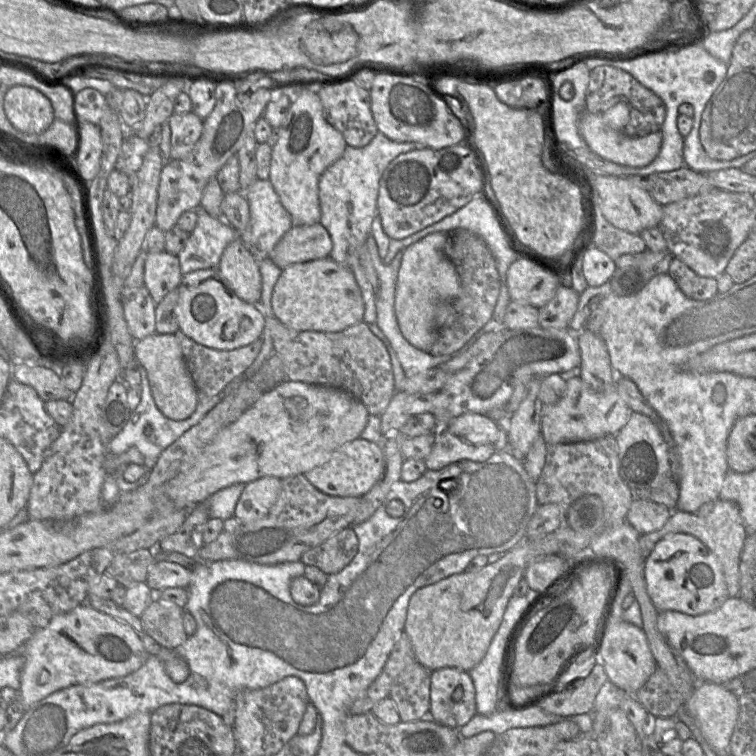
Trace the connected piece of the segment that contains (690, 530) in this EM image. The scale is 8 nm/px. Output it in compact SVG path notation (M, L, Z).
M717 499L712 512L707 517L699 517L696 513L674 510L667 522L658 530L641 534L639 546L643 559L646 559L656 543L670 533L686 533L700 540L718 559L724 575L729 598L738 596L740 591L740 560L747 537L746 527L736 504Z

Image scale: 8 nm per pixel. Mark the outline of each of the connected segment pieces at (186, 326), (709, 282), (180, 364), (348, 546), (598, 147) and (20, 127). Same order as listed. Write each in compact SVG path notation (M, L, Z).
M218 267L182 275L178 292L176 317L179 329L196 343L217 350L235 350L261 338L265 328L263 311L258 305L240 299Z
M672 258L667 275L689 299L706 301L718 293L716 279L698 276L678 258Z
M154 333L136 341L134 357L146 370L153 399L164 416L172 420L184 420L193 414L198 394L174 334Z
M349 527L306 551L300 562L315 566L327 575L332 575L343 570L353 560L357 551L358 538L353 528Z
M619 102L603 113L590 113L584 109L579 118L579 132L588 147L604 160L622 166L644 167L659 154L662 145L661 130L644 137L629 137L624 128L630 119L627 103Z
M16 85L4 96L4 112L12 126L20 132L40 134L55 119L50 100L35 88Z

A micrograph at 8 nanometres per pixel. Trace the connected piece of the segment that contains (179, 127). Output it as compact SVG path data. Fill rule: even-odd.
M190 111L182 115L173 113L168 123L171 130L170 159L181 159L194 148L200 139L204 120Z

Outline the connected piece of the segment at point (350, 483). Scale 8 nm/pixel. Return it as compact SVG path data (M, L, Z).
M357 438L339 450L325 463L304 474L305 478L319 491L339 497L362 497L379 480L384 466L381 444Z

